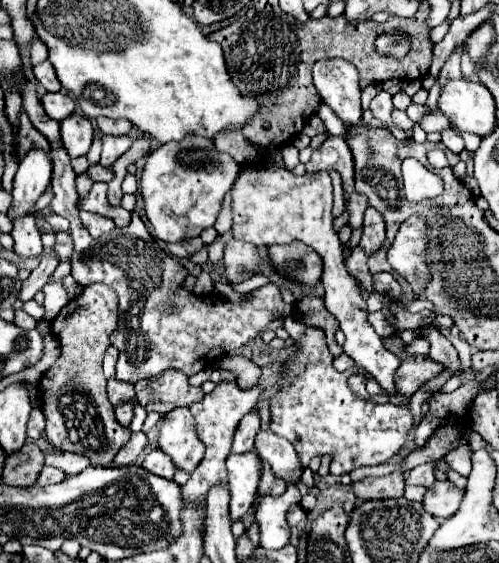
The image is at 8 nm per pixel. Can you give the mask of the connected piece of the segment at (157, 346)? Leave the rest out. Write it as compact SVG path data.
M29 82L29 90L25 90L23 94L23 110L27 112L31 124L49 140L51 144L51 160L53 160L53 176L51 176L51 188L55 192L55 198L51 200L51 208L53 212L65 216L71 222L71 230L69 234L73 236L73 256L71 256L71 274L73 278L81 284L81 286L89 286L89 284L107 284L111 290L115 290L117 298L119 298L119 314L121 320L125 322L125 326L117 326L117 330L111 334L111 346L115 346L119 350L119 360L117 360L117 378L135 384L141 378L149 378L159 374L161 370L167 368L177 368L181 372L185 372L187 376L197 374L199 370L209 368L213 362L217 362L219 358L223 358L225 354L235 352L237 348L245 346L249 340L253 340L257 334L261 334L267 324L271 320L275 320L275 314L279 316L291 316L293 314L293 306L285 304L281 300L281 294L277 290L275 284L267 284L263 288L253 290L253 298L249 302L245 302L243 306L239 304L231 304L227 300L221 300L219 297L211 294L208 296L195 296L191 292L187 292L183 288L183 280L187 278L187 268L181 266L175 258L171 258L167 252L163 252L159 248L159 244L155 242L155 238L147 232L143 220L133 214L133 222L125 228L115 228L113 232L107 234L107 248L95 248L97 240L93 240L89 236L89 232L85 230L85 226L79 220L77 214L77 190L75 190L75 178L77 174L71 168L71 158L67 154L67 150L63 148L61 142L61 134L59 134L59 122L57 120L49 120L49 116L45 116L45 112L41 110L41 102L35 94L35 86Z

